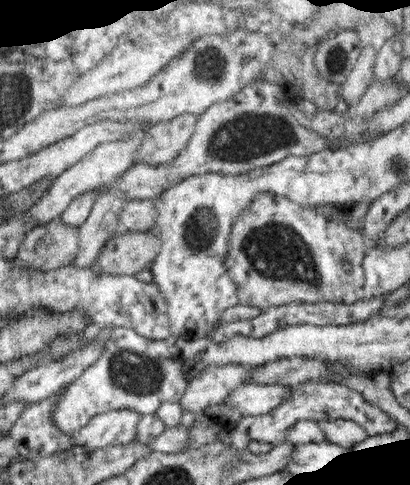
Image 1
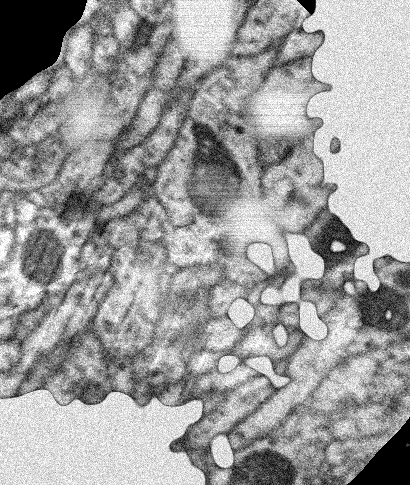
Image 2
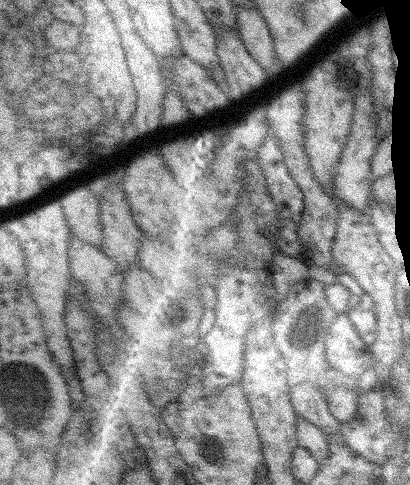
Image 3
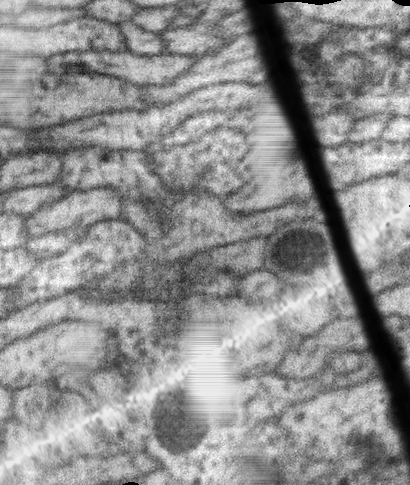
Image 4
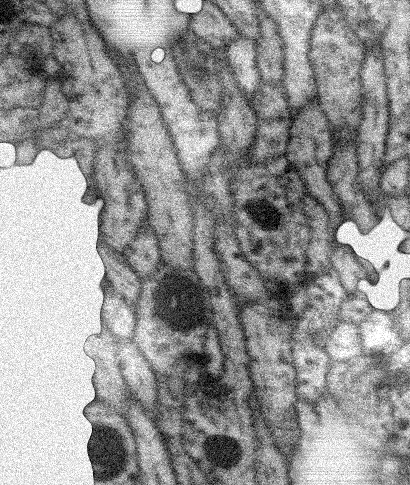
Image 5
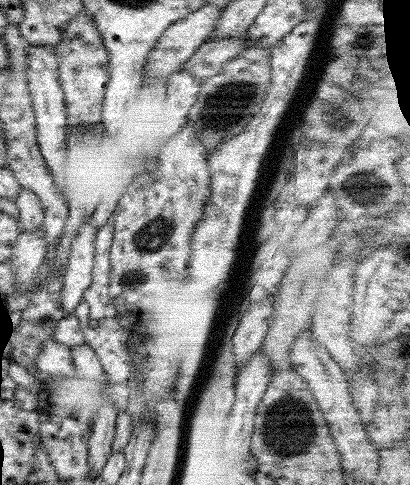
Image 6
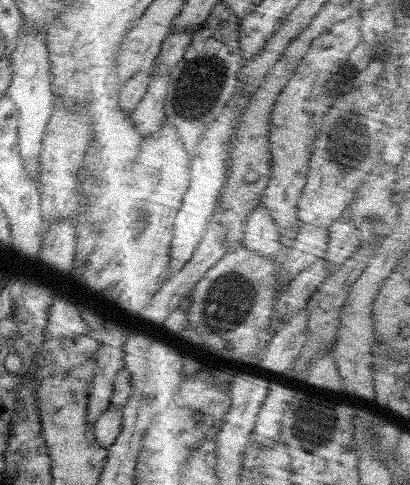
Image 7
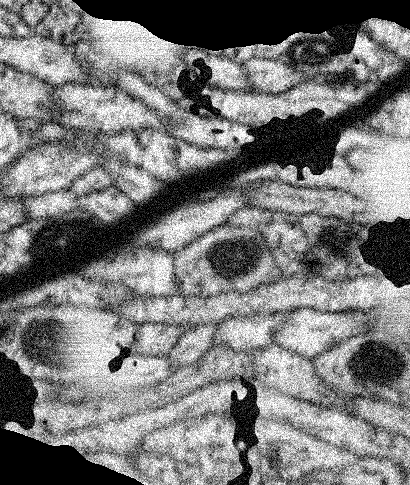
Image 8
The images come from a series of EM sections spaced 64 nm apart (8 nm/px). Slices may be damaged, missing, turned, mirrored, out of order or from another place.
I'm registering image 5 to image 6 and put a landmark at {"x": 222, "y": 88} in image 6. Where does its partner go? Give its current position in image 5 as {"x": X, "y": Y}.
{"x": 209, "y": 64}

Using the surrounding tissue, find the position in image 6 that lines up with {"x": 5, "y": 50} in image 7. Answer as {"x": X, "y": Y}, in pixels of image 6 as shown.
{"x": 14, "y": 45}

